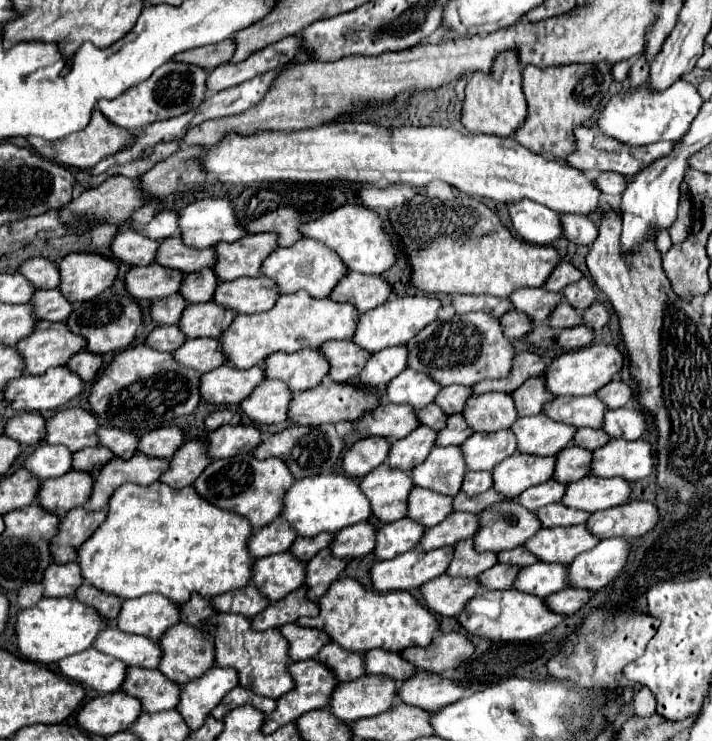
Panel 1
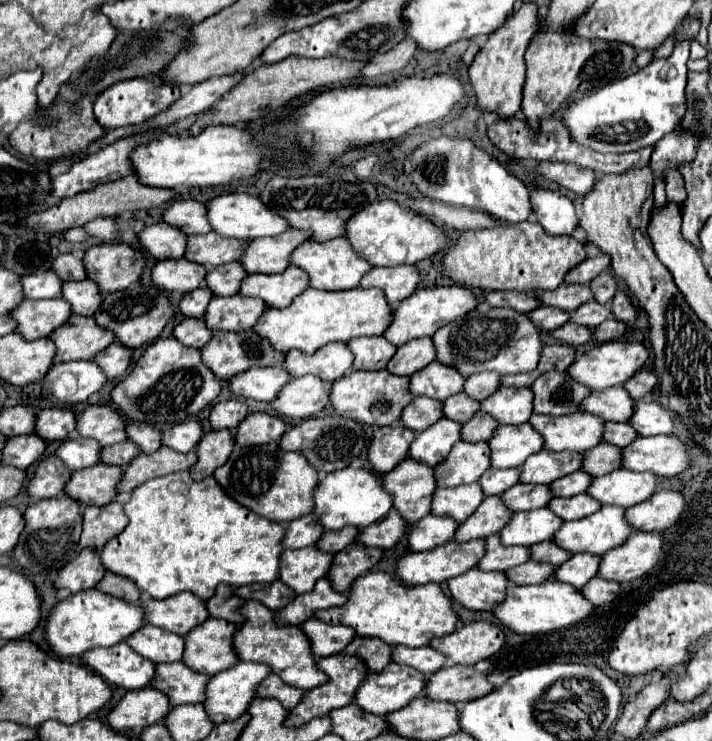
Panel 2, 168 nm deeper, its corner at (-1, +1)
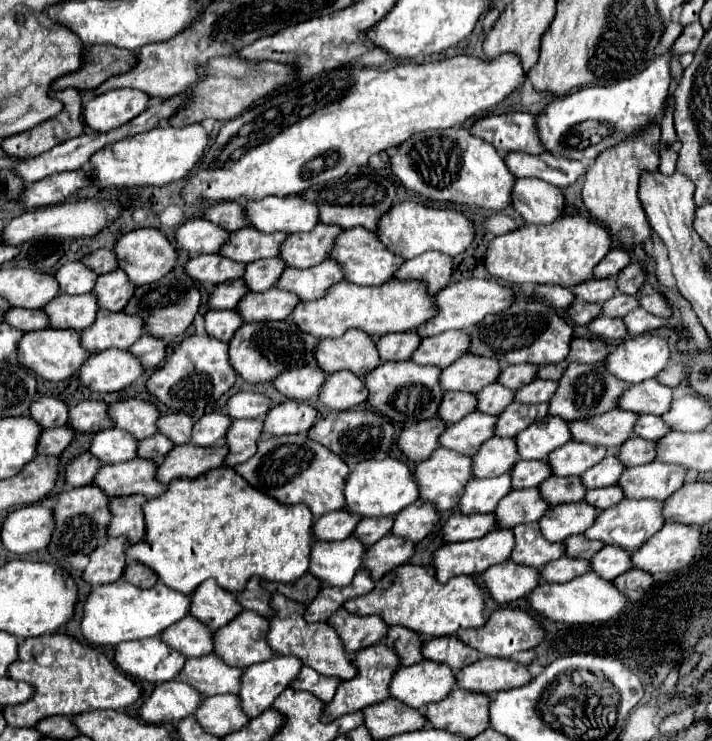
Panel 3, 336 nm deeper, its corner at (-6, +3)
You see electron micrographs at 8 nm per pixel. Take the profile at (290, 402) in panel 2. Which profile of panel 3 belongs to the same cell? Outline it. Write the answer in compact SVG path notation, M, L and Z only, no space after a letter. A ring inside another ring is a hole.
M350 370L330 374L320 392L320 400L332 410L346 410L360 406L362 402L366 402L366 398L368 390L364 386L364 378L356 376Z

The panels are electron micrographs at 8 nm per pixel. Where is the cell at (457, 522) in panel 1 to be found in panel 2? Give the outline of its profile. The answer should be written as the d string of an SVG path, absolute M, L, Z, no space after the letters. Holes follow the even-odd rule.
M489 496L483 500L483 504L459 524L459 532L455 532L455 540L467 542L473 538L485 538L491 534L497 534L511 518L511 510L501 502L499 496Z

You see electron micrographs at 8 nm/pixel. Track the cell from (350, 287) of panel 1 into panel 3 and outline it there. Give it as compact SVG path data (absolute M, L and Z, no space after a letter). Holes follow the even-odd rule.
M426 252L404 262L404 266L396 272L396 278L424 280L428 282L428 292L438 294L442 288L450 284L454 270L456 264L452 256L440 252Z

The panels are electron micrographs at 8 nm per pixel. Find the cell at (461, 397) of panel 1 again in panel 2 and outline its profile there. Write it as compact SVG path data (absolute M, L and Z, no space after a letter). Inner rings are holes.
M481 372L473 374L465 380L463 392L467 392L473 400L485 400L499 388L499 374L497 372Z

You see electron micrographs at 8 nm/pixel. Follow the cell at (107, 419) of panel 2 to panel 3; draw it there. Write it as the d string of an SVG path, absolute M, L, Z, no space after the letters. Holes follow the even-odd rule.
M138 398L120 400L110 406L108 414L116 422L116 428L130 432L138 440L144 440L158 432L156 422L160 418L160 410L152 402L138 400Z

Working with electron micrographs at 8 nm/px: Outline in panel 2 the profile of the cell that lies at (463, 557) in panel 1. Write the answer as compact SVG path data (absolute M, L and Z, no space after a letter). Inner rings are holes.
M493 534L489 538L485 538L485 556L481 560L479 570L485 570L485 572L493 572L493 570L509 570L513 566L519 566L523 562L529 560L529 548L525 546L509 546L509 548L503 548L501 542L499 542L499 534Z

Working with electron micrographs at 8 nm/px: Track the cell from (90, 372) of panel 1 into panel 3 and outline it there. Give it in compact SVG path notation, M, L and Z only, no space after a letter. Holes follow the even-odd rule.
M144 334L144 338L140 338L132 348L130 352L134 356L140 358L140 362L146 366L146 368L160 368L164 364L164 356L166 356L166 346L168 342L162 340L162 338L156 338L152 334Z

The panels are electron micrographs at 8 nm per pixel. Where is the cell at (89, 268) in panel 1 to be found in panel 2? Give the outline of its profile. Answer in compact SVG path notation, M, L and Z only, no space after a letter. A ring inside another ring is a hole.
M99 244L85 250L83 266L87 278L99 284L99 292L109 294L139 280L145 266L145 254L127 244Z

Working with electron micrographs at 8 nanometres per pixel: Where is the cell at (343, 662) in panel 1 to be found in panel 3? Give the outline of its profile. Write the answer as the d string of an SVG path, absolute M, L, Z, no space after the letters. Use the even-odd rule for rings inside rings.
M392 626L386 636L386 644L396 648L396 652L402 660L402 666L412 666L412 664L424 660L424 656L422 656L424 638L420 638L418 634L412 634L412 630L404 630L404 626L402 628Z

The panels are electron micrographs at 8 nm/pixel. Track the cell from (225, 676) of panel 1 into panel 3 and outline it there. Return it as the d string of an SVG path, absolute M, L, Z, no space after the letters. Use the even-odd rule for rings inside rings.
M274 656L266 662L258 662L250 668L244 670L242 674L242 690L240 690L240 698L242 698L242 708L246 710L246 714L250 718L260 716L264 710L268 710L274 702L274 698L278 698L282 694L282 690L286 690L294 678L298 678L298 672L304 664L300 662L300 658L292 658L292 656Z

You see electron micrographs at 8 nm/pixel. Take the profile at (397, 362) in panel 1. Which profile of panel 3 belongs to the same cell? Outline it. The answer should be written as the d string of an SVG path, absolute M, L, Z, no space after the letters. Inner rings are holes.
M448 330L436 336L428 336L422 340L420 348L412 356L416 364L432 364L432 366L450 366L456 358L468 352L468 332L466 330Z

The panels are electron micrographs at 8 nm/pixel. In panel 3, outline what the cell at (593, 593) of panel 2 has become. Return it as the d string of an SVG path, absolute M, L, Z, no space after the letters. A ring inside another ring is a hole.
M634 568L634 570L630 570L628 574L618 576L614 582L616 582L616 586L618 586L632 602L636 602L636 600L640 600L640 598L654 586L654 576L652 576L650 572L644 572L644 570Z

